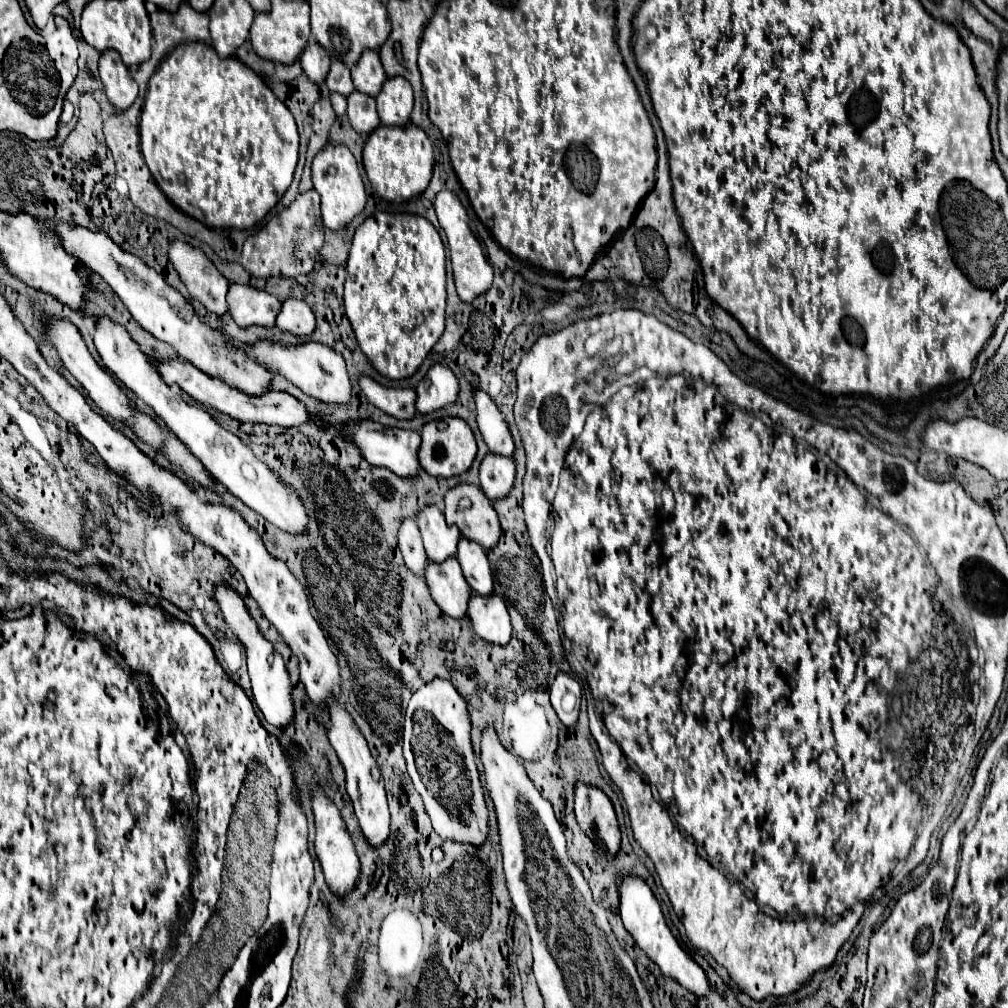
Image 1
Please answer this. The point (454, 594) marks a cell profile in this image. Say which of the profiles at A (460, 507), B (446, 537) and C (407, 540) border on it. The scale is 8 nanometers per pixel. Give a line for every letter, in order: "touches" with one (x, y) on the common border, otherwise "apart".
A: apart
B: touches (442, 562)
C: touches (425, 569)

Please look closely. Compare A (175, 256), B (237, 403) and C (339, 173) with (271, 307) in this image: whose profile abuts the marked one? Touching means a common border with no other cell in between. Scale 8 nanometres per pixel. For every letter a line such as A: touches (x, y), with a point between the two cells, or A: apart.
A: touches (227, 300)
B: apart
C: apart

